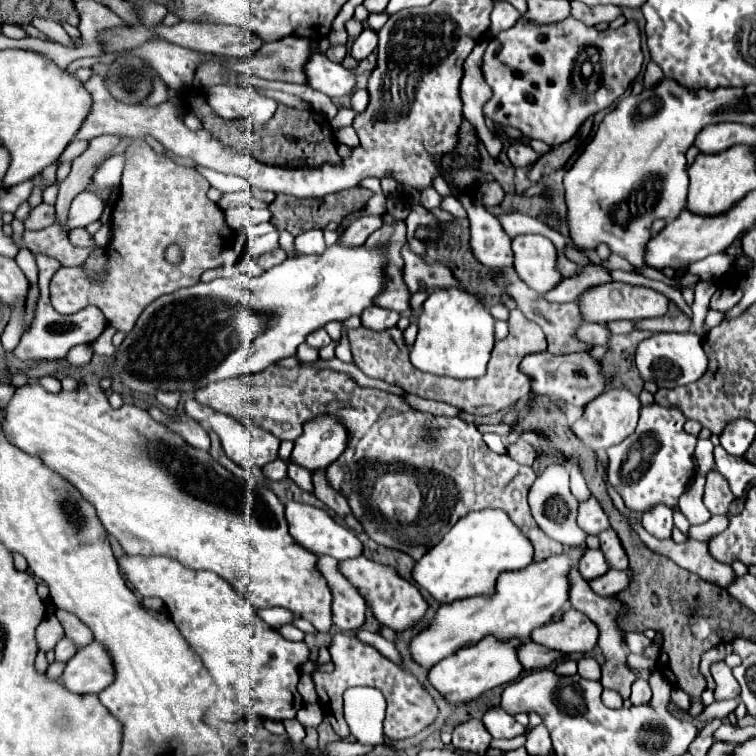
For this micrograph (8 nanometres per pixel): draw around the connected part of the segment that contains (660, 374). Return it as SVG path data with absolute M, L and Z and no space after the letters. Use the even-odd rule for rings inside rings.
M675 332L675 334L655 334L647 340L643 340L637 346L637 354L635 354L635 362L637 368L643 376L643 380L651 380L655 382L659 388L675 388L675 386L683 386L683 384L691 384L697 382L699 376L703 376L707 372L707 354L703 350L701 338L695 336L693 332Z

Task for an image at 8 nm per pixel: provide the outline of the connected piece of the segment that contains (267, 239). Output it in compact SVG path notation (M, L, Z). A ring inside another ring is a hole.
M273 230L273 232L265 234L265 236L259 236L259 238L249 238L249 252L253 256L275 250L277 246L279 246L279 232L277 230Z

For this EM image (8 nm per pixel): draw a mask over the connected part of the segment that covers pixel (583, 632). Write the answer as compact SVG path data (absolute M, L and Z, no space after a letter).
M567 610L561 620L545 624L543 628L535 628L531 632L531 640L539 644L547 644L559 652L589 652L597 644L599 628L585 614L577 610Z

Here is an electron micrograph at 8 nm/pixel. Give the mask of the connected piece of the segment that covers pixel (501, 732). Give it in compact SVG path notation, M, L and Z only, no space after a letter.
M501 708L497 710L489 710L483 716L483 724L489 730L489 734L493 738L517 738L521 734L525 734L525 726L517 724L513 716L509 716L507 712L501 712Z

